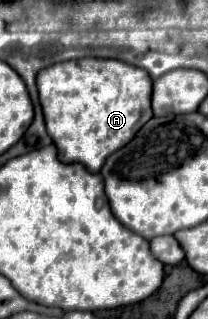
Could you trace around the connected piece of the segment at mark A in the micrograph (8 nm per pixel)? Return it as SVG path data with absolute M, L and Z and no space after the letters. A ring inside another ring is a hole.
M80 59L54 63L38 71L36 85L46 131L58 149L58 157L64 163L78 161L92 173L98 173L104 165L104 159L124 147L152 117L152 79L144 69L124 61ZM90 89L94 89L92 95Z

